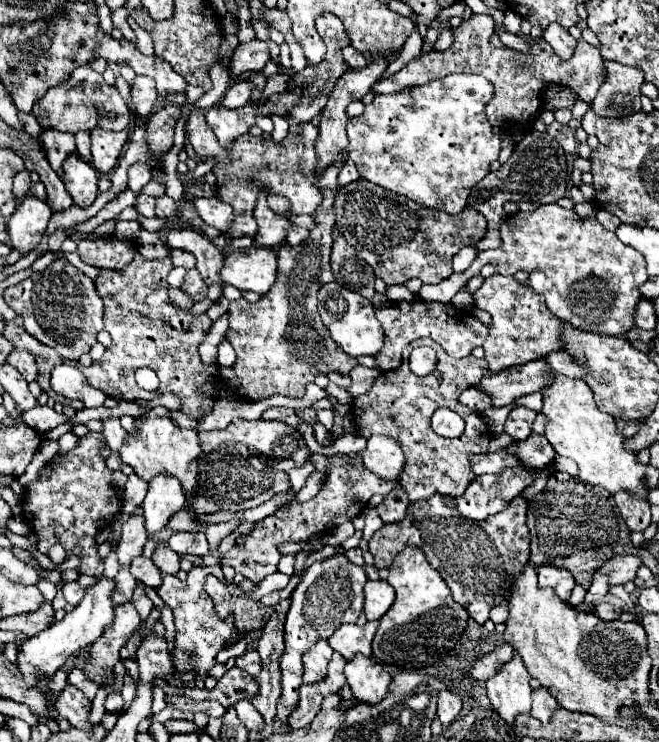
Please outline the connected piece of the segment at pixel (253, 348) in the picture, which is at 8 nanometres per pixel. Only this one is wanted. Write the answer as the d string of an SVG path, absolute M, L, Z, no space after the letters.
M339 187L337 189L321 189L323 203L313 213L315 229L309 231L309 237L301 245L291 247L287 243L281 243L277 247L279 271L277 271L277 281L271 287L271 291L265 293L257 303L249 303L245 299L231 301L227 339L235 347L235 353L237 353L237 361L233 365L233 371L237 373L239 381L241 381L239 393L249 401L261 401L271 395L285 395L285 397L301 399L305 395L305 385L309 381L313 381L317 377L317 373L339 371L339 373L347 375L357 365L355 357L349 357L347 353L341 353L341 349L337 349L337 343L329 337L329 331L325 329L325 325L321 325L321 319L317 313L317 291L321 289L321 285L333 281L329 253L331 253L331 243L333 243L333 237L331 237L331 229L335 225L333 201L335 201L337 191L339 191Z

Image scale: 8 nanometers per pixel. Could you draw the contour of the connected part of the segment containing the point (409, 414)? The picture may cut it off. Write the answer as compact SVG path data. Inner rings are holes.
M417 339L409 347L403 349L403 363L395 371L385 371L377 377L369 393L357 397L351 405L353 421L363 437L371 435L389 435L397 439L405 453L407 453L407 469L401 475L399 483L407 491L411 501L419 501L425 497L431 497L435 493L443 493L449 497L461 497L465 493L465 485L475 477L469 469L469 455L471 453L487 453L487 445L491 439L491 433L479 415L459 403L459 395L463 389L469 389L481 381L481 377L487 373L485 359L475 359L473 355L467 355L463 359L449 357L435 341L431 339ZM429 345L437 353L437 367L427 377L419 377L411 373L409 369L409 353L413 347ZM447 407L459 413L465 419L465 431L457 439L445 439L439 437L431 425L429 419L435 409Z

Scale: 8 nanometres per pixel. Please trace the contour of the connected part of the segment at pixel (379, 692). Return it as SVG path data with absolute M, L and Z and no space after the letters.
M357 653L357 657L347 661L345 677L351 685L353 697L365 703L375 705L381 701L381 697L385 697L385 693L389 693L391 675L373 657Z

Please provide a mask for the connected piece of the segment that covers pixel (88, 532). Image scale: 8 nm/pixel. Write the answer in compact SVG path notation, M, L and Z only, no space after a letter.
M87 433L81 437L71 451L47 463L39 471L39 479L25 485L25 493L21 497L23 515L39 539L37 547L41 553L47 553L55 543L63 545L67 551L77 545L83 549L83 573L87 575L103 573L103 563L97 557L95 533L109 525L119 513L119 497L111 483L111 469L99 457L101 441L101 433Z

